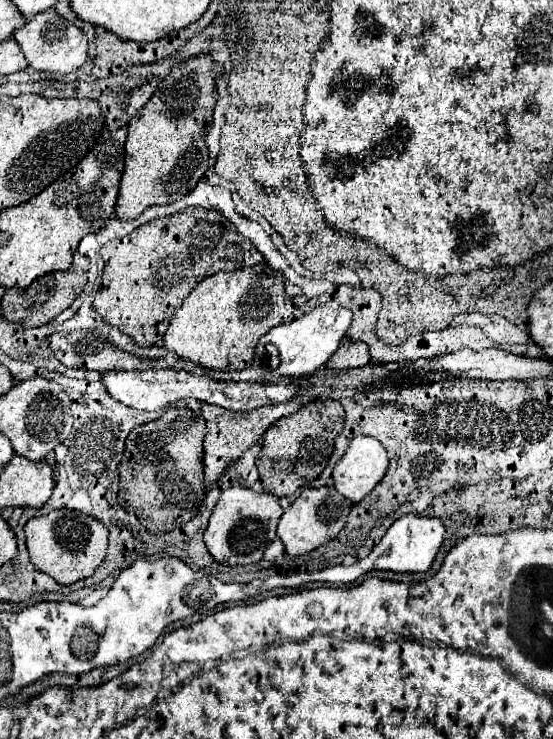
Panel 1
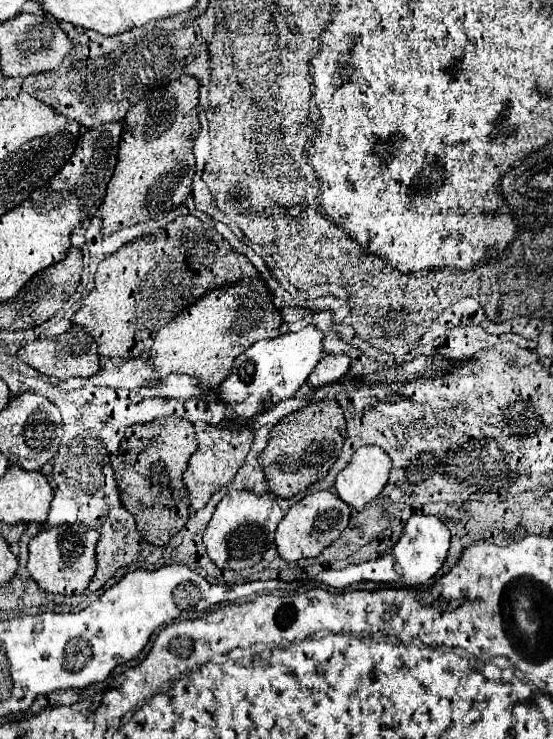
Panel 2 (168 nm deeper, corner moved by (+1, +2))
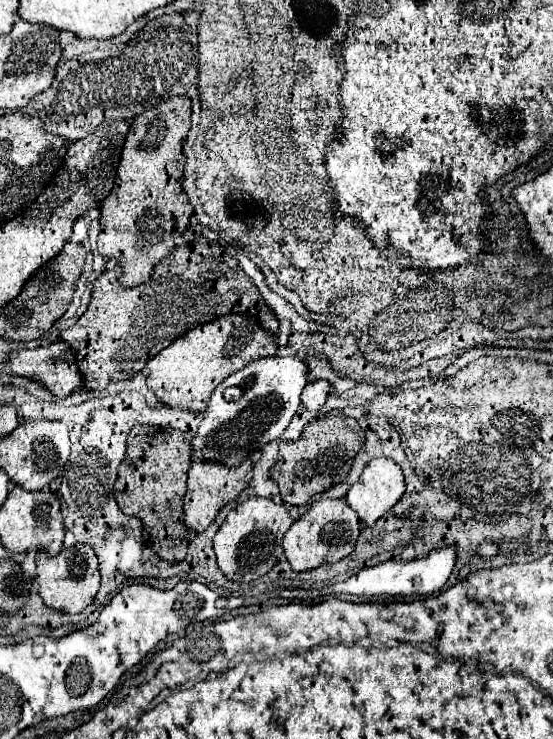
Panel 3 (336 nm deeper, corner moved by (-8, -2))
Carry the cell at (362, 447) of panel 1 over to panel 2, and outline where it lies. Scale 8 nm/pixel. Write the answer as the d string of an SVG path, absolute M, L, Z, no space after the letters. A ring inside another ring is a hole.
M360 446L336 476L336 494L354 510L362 510L388 482L390 458L378 446Z

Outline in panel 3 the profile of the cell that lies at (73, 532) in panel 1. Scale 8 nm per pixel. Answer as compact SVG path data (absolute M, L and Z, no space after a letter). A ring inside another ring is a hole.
M77 544L71 550L61 550L57 558L47 558L47 554L37 554L35 580L39 582L39 596L43 604L51 610L61 610L63 614L83 612L95 598L99 590L99 568L97 556L91 546Z

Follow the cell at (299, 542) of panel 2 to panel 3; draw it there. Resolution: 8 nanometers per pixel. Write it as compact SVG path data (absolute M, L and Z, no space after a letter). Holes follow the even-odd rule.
M339 498L339 500L315 500L311 502L309 510L299 516L291 528L285 532L283 538L283 550L285 556L295 572L305 572L313 570L321 564L335 564L343 558L347 558L355 550L357 536L361 532L361 522L357 512L349 508L349 504Z

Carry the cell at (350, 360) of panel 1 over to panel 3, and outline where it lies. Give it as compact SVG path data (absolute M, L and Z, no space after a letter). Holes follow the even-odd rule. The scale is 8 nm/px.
M315 380L315 382L309 382L301 394L301 404L303 408L307 410L319 410L323 406L323 402L327 400L329 396L329 390L331 390L331 384L325 382L325 380Z

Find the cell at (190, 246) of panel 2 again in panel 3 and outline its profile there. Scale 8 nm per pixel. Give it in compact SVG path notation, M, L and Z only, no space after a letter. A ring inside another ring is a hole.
M199 238L199 240L195 240L195 242L189 244L189 246L177 246L177 250L175 250L169 258L165 258L165 262L161 262L161 266L157 268L157 274L153 274L153 282L147 282L145 286L137 286L137 288L129 288L129 290L125 290L121 284L117 284L117 278L119 278L119 276L121 276L121 270L117 270L117 266L105 270L105 272L103 272L103 274L93 282L91 302L89 302L85 314L75 322L75 326L71 326L71 328L67 328L67 330L63 330L63 332L59 334L59 338L61 338L63 342L67 342L67 344L75 350L75 358L77 358L77 366L79 366L79 374L81 374L81 378L83 378L81 390L103 390L103 388L107 388L109 382L119 382L119 380L133 378L135 374L139 374L139 372L145 368L147 360L151 360L155 354L159 354L163 348L167 348L173 340L177 340L177 338L183 336L185 332L193 330L195 326L201 326L201 324L213 322L213 320L217 320L217 318L221 318L221 316L225 316L225 314L251 314L251 316L257 316L257 318L259 318L259 324L279 340L279 322L277 322L275 318L265 318L265 316L263 316L265 308L261 308L261 312L257 312L257 314L253 312L253 310L257 308L257 304L261 302L261 294L257 292L253 280L251 280L251 278L241 270L237 258L229 256L229 254L225 252L223 246L219 246L219 244L215 244L215 242L209 242L207 238Z

